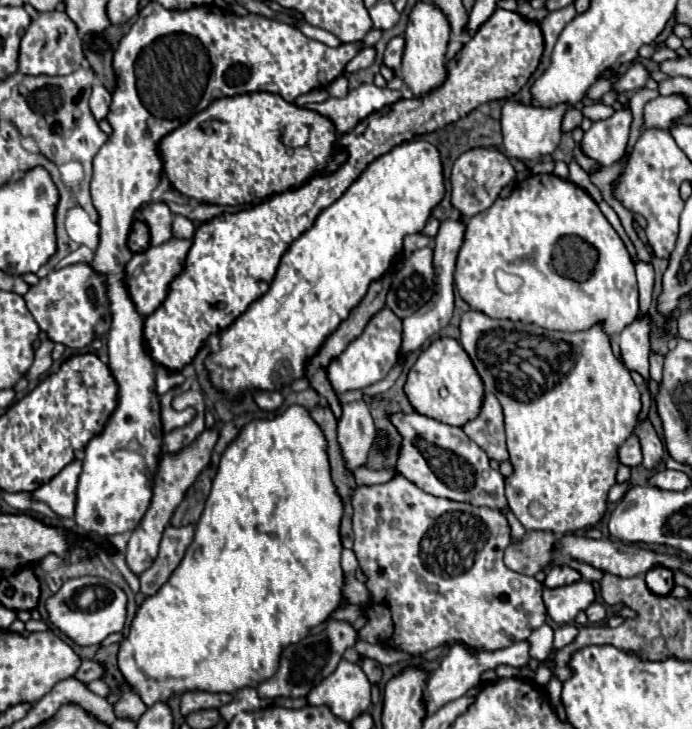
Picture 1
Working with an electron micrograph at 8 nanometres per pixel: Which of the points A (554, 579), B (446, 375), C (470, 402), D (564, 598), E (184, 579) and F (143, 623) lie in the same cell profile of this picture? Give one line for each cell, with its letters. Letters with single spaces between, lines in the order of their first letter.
A
B C
D
E F

